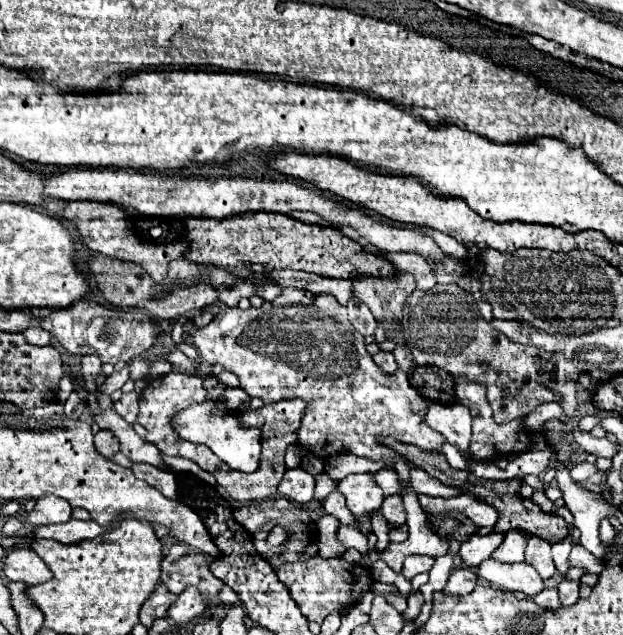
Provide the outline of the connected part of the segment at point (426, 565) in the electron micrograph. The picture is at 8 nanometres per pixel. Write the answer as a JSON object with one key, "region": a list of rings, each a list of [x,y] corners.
{"region":[[[419,555],[407,557],[405,563],[403,563],[403,577],[405,577],[405,579],[413,579],[417,573],[431,571],[433,561],[435,561],[433,557],[419,557]]]}

